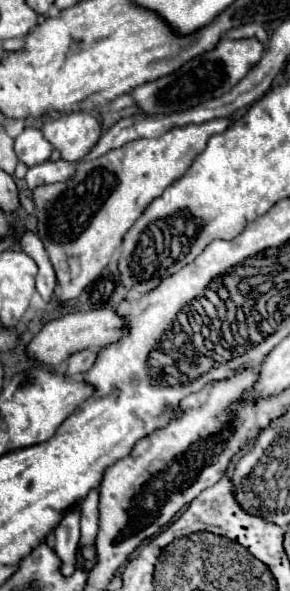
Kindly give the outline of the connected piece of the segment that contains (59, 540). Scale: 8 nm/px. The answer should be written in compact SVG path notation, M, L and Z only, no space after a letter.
M71 507L63 515L61 523L55 527L55 533L53 533L53 549L59 555L59 559L63 561L63 567L61 567L63 575L71 575L73 573L73 565L77 563L79 519L81 519L81 509L79 507Z

